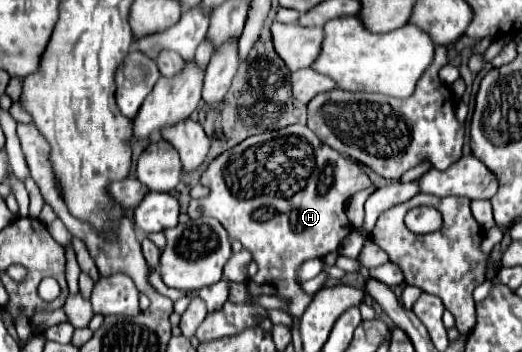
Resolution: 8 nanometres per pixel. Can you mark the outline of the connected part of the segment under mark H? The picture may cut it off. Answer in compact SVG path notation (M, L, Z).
M291 125L277 131L259 133L247 137L235 149L221 153L207 171L201 175L201 185L209 187L209 197L193 199L189 203L191 217L215 217L229 233L231 241L241 241L243 247L253 255L253 261L259 265L255 277L247 281L249 297L257 299L261 295L273 295L287 303L285 313L291 317L301 317L309 307L315 295L303 291L303 281L299 279L299 269L307 259L323 259L329 251L337 251L343 239L351 233L351 223L345 213L347 199L371 187L371 181L359 163L335 153L329 145L319 141L307 125Z

